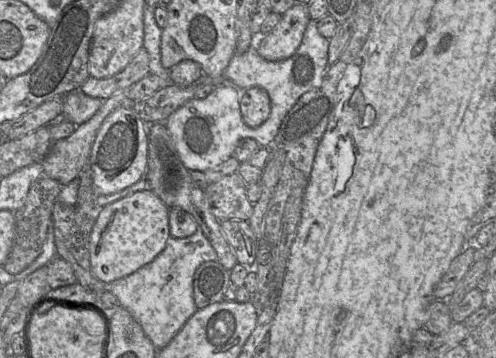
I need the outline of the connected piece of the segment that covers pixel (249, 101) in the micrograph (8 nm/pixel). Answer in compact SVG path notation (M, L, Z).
M260 87L240 91L240 112L243 121L252 128L260 126L268 119L271 112L269 95Z

